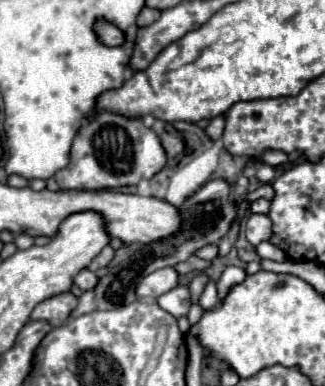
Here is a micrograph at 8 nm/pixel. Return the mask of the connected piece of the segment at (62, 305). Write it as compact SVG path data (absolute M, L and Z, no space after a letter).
M69 291L69 293L61 293L55 297L45 299L43 303L39 303L33 313L31 319L39 319L39 321L47 321L51 327L61 327L71 311L77 307L77 297Z

